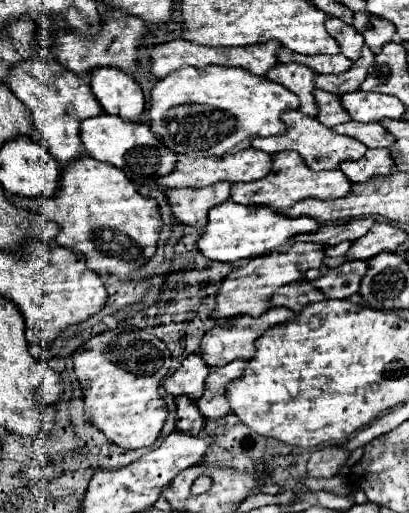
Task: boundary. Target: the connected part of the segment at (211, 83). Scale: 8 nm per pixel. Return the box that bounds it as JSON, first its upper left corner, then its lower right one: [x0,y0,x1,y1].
[147,66,299,156]

